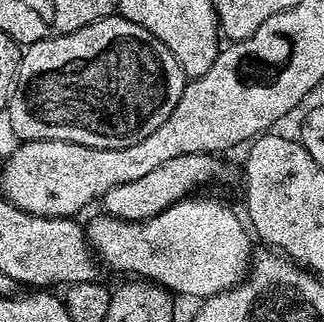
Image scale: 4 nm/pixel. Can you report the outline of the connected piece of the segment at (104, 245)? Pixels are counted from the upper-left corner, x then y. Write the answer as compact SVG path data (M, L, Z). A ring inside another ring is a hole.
M188 196L174 202L169 208L165 208L165 212L146 218L143 222L124 222L121 218L110 216L95 218L91 223L86 223L87 242L106 269L108 266L111 270L120 270L121 273L127 274L123 276L138 276L140 279L155 282L175 296L184 294L187 298L202 300L231 290L244 281L248 273L253 257L252 235L244 219L240 215L239 219L225 203L218 202L215 198L195 197L199 196Z

